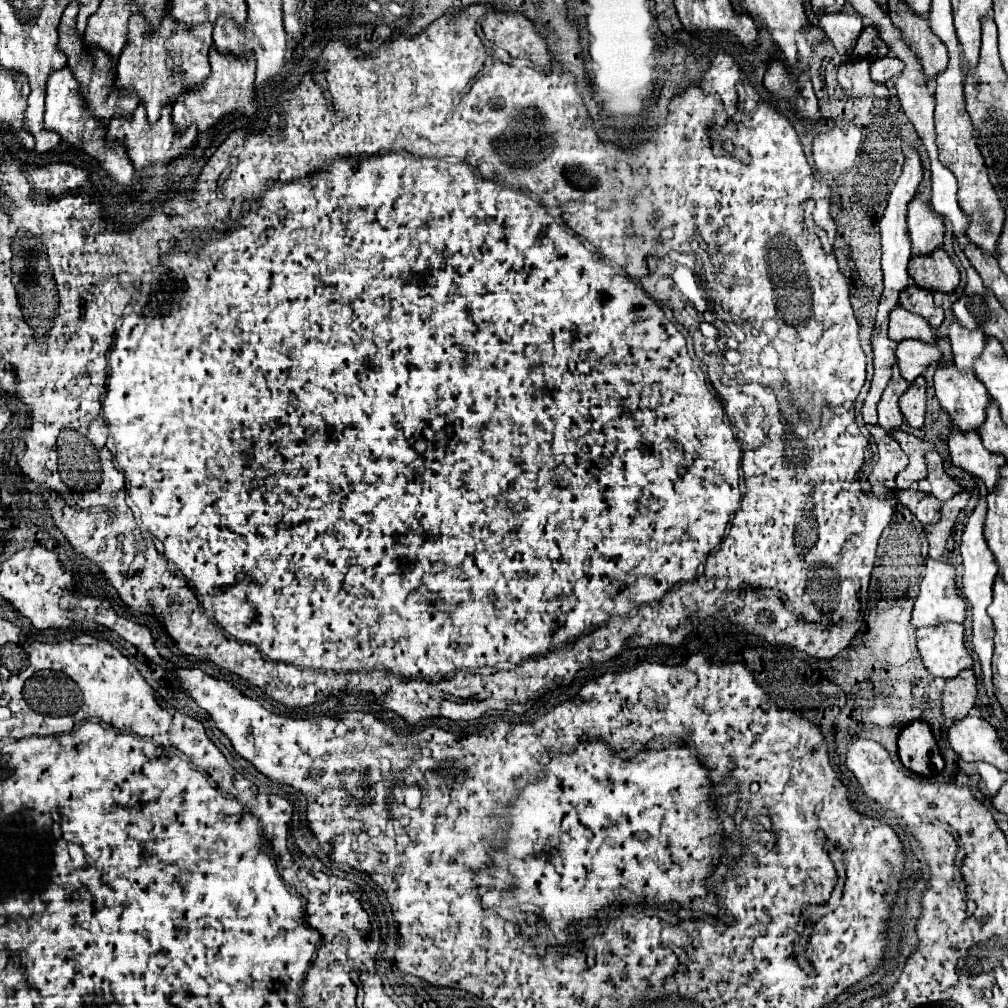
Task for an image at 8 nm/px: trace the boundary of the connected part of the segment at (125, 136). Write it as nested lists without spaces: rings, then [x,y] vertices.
[[[139,104],[137,112],[133,112],[133,116],[129,116],[129,120],[121,120],[121,116],[117,116],[117,120],[109,122],[107,138],[109,138],[109,142],[121,142],[127,148],[127,154],[129,154],[135,170],[143,170],[143,168],[149,168],[153,164],[167,164],[169,160],[177,158],[185,148],[193,146],[193,142],[197,138],[197,126],[191,124],[183,132],[177,132],[173,128],[171,104],[165,104],[159,120],[155,124],[149,124],[147,116],[145,116],[145,106]]]

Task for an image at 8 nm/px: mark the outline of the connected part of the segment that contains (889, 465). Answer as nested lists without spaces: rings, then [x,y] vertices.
[[[869,426],[867,430],[871,432],[877,448],[879,448],[879,460],[869,474],[871,484],[883,484],[891,490],[895,490],[895,476],[907,468],[909,458],[901,450],[901,446],[881,428],[881,426]]]

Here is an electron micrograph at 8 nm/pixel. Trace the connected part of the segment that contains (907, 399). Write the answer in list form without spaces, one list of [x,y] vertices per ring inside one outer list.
[[[919,376],[899,400],[899,408],[911,428],[921,428],[925,420],[925,378]]]

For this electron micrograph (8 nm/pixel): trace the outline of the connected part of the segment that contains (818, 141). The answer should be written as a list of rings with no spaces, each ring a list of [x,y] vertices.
[[[851,120],[837,122],[831,130],[819,132],[813,138],[813,158],[821,172],[851,170],[859,156],[861,130]]]

